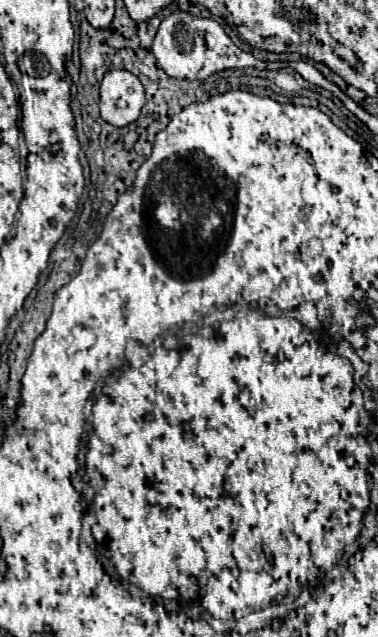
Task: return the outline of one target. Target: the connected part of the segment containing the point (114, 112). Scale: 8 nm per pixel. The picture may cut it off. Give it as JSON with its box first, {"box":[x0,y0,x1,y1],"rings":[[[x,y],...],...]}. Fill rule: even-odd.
{"box":[101,69,145,127],"rings":[[[109,69],[101,81],[101,117],[115,125],[125,127],[137,121],[145,105],[145,89],[137,75],[125,69]]]}

